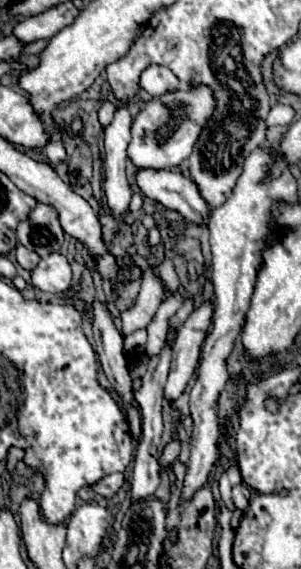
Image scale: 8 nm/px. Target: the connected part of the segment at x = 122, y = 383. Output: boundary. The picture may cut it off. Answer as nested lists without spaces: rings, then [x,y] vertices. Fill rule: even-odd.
[[[98,299],[92,301],[92,333],[94,333],[94,347],[106,377],[122,395],[124,403],[130,405],[134,393],[132,393],[132,377],[128,373],[126,357],[122,353],[124,337],[114,325],[114,317],[108,311],[108,307],[104,307],[104,303],[100,303]]]

